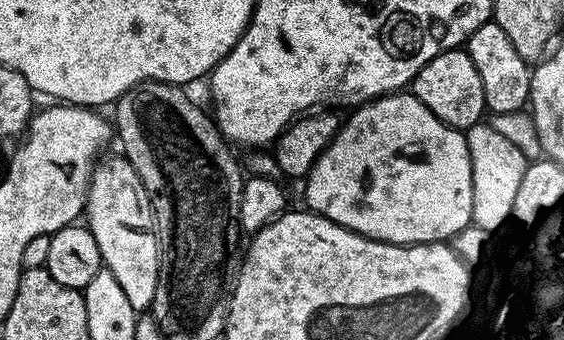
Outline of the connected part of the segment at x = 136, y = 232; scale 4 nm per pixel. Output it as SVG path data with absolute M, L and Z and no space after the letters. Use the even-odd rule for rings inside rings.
M121 154L115 156L107 155L105 158L99 159L94 165L94 172L90 176L90 189L86 192L86 207L84 209L84 224L89 228L92 238L96 238L96 246L100 246L100 254L105 271L112 274L112 278L116 278L116 282L120 282L120 290L124 290L124 294L128 297L128 302L132 302L132 306L136 310L146 310L153 305L154 295L156 294L156 278L158 277L158 239L154 237L153 231L147 230L151 227L152 217L150 215L150 198L147 196L144 186L140 182L140 178L136 174L136 170Z

